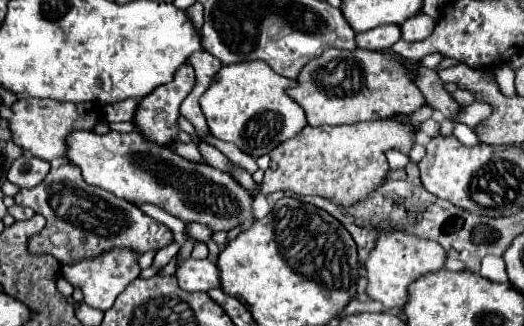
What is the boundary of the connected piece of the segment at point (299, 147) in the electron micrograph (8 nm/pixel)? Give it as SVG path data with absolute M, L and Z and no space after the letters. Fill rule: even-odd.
M371 120L349 126L305 126L291 140L281 142L269 152L271 164L253 196L271 194L275 190L323 196L341 206L351 206L357 200L369 196L371 188L383 182L389 172L385 152L397 148L409 152L413 146L415 130L413 124L401 124L397 120Z

